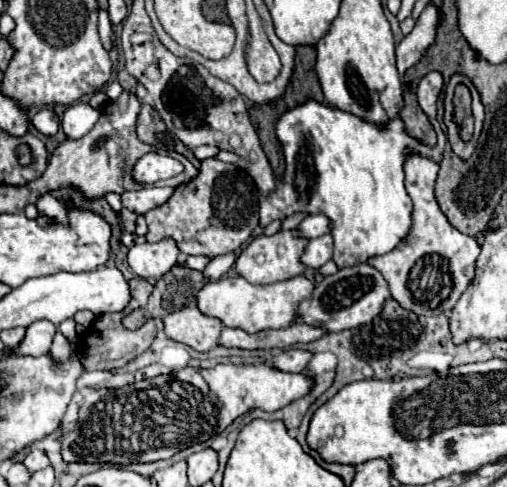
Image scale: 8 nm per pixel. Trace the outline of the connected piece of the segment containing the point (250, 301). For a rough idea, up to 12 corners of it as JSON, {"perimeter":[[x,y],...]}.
{"perimeter":[[303,275],[253,285],[243,277],[205,283],[203,315],[247,333],[283,329],[311,297]]}

